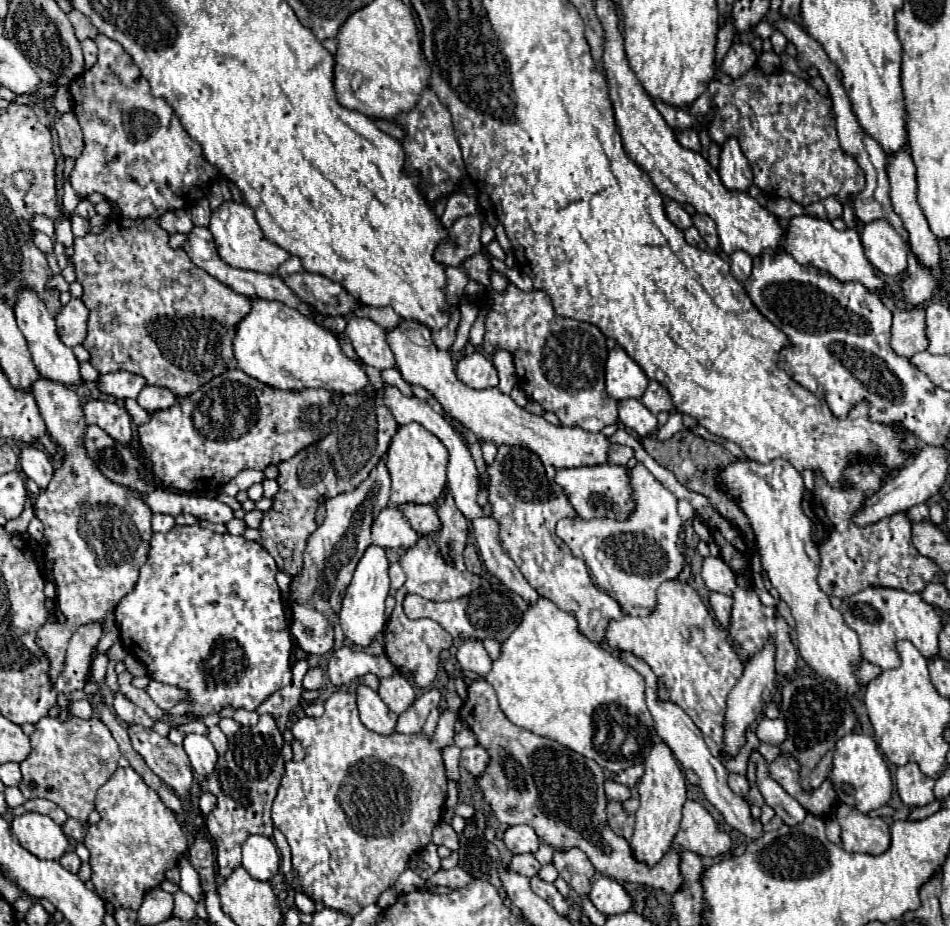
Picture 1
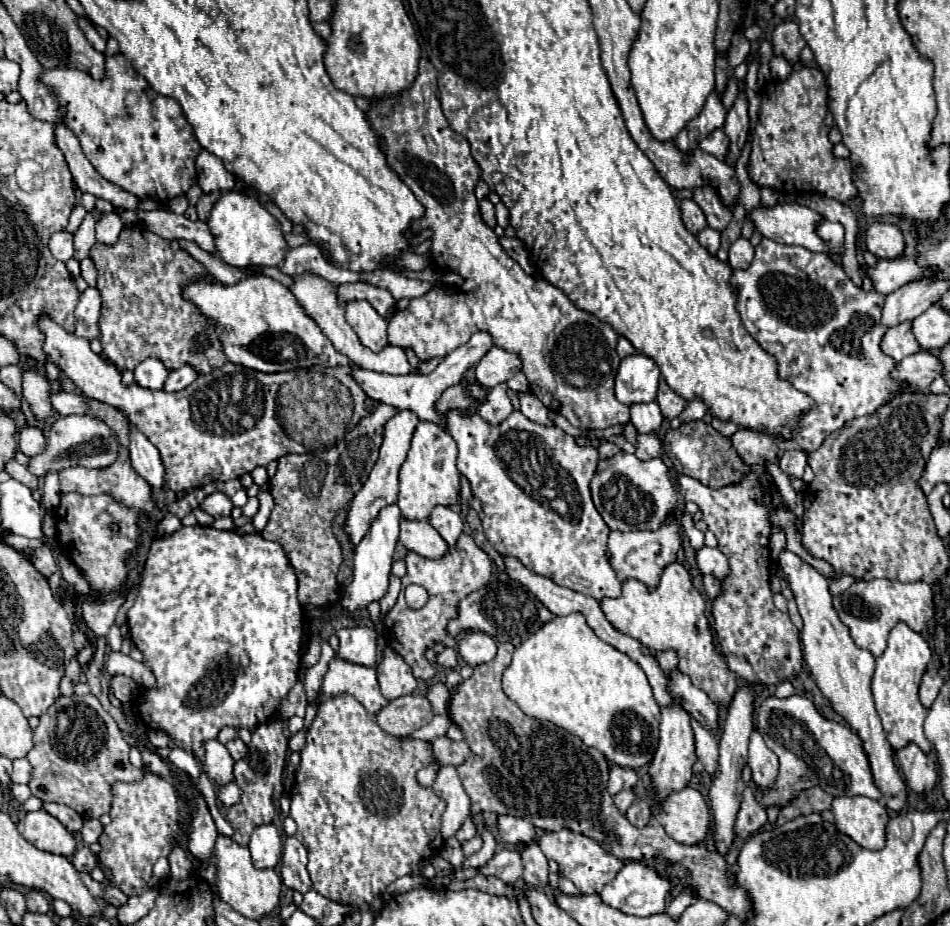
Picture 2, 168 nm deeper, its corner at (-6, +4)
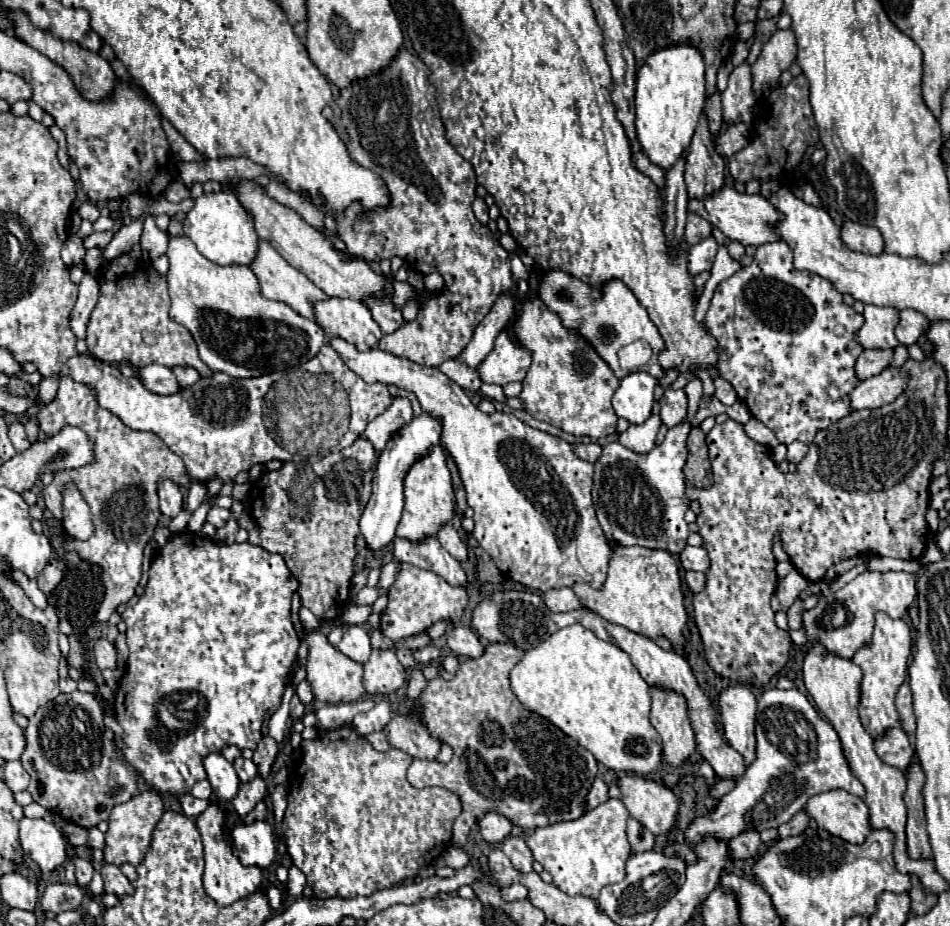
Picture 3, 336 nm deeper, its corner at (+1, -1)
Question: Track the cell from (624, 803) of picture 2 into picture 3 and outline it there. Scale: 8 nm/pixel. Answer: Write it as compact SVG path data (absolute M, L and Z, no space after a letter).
M608 799L604 805L590 809L576 821L558 821L544 829L534 829L526 839L534 859L552 875L552 883L568 893L596 899L600 889L624 879L626 859L632 855L626 839L628 809L620 799Z

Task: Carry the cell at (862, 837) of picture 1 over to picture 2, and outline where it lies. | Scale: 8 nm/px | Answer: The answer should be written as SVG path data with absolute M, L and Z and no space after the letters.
M841 796L833 800L837 828L855 840L861 848L881 850L887 842L887 808L871 798Z

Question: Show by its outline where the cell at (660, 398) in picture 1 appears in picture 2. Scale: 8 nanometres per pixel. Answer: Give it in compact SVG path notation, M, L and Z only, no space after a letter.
M661 378L659 380L659 390L657 390L657 404L659 404L663 416L671 420L671 418L675 418L675 416L679 416L683 412L683 408L687 406L687 400L683 400L679 394L675 394L667 386L667 382Z

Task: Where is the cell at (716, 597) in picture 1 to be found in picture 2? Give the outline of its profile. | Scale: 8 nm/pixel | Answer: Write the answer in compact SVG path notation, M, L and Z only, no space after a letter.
M705 576L705 578L703 578L703 584L705 584L705 592L707 592L707 596L709 596L711 600L715 600L715 598L719 596L719 592L723 592L721 582L719 582L717 578L713 578L713 576Z

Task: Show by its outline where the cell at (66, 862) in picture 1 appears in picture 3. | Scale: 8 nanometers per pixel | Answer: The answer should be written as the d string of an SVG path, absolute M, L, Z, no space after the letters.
M76 859L76 881L80 887L86 887L90 881L92 881L92 875L94 875L94 867L92 867L92 861L88 859Z

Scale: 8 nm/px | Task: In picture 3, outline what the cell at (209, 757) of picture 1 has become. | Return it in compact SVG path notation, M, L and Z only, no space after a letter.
M212 753L204 759L204 767L206 767L208 781L210 781L216 797L220 801L232 801L240 787L240 779L234 771L234 765L228 763L222 755Z

